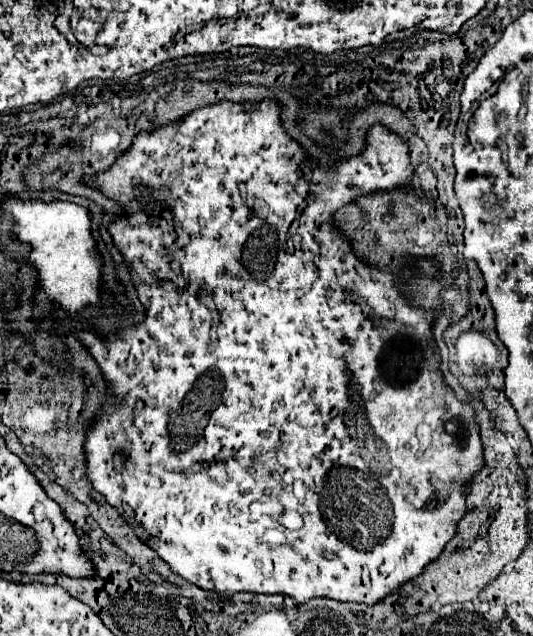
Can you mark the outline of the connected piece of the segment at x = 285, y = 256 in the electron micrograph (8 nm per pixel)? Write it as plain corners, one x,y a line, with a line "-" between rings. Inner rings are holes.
225,100
225,102
215,104
215,106
209,106
209,108
199,108
199,110
191,112
189,116
185,116
185,118
183,118
181,122
177,122
177,124
159,128
159,130
155,130
155,132
151,132
151,134
145,134
145,132
139,134
139,136
135,138
135,142
131,144
131,148
115,162
115,166
109,168
105,174
101,174
101,176
97,178
95,184
99,184
99,188
101,188
101,184
103,184
101,180
107,178
109,184
107,184
107,188
103,188
103,192
105,192
107,196
119,200
121,204
125,204
127,210
131,212
131,216
129,216
127,220
119,220
119,222
115,222
115,224
109,226
109,232
111,232
111,236
113,236
115,246
119,248
119,252
121,252
123,256
133,258
133,260
135,260
135,258
143,260
143,264
145,264
159,280
173,280
173,282
177,282
179,270
181,270
181,278
183,278
183,280
181,280
181,290
159,290
157,284
141,284
141,288
139,288
139,298
141,298
143,306
147,308
147,320
145,320
143,324
139,324
137,328
133,328
133,330
125,330
125,332
121,332
121,334
109,334
109,336
105,338
107,344
103,344
103,338
97,336
95,332
77,332
77,336
85,342
85,346
89,348
89,352
91,352
91,354
95,356
95,360
99,362
105,380
109,380
109,384
111,384
107,406
99,412
99,418
95,420
95,424
91,426
91,430
87,430
85,452
87,452
89,480
91,480
93,488
95,488
97,492
101,492
101,494
105,496
105,500
107,500
111,506
115,506
115,508
135,526
137,536
139,536
145,544
149,544
149,546
171,566
171,570
173,570
175,574
183,576
185,580
189,580
189,582
193,582
193,584
197,584
197,586
201,586
201,588
205,588
205,590
213,590
213,592
227,594
227,596
231,596
231,594
235,594
235,592
287,594
287,596
291,596
293,600
297,600
299,604
301,604
301,602
307,602
309,598
317,598
317,596
327,596
327,598
335,598
335,600
341,600
341,602
365,602
365,604
375,604
375,602
379,602
381,598
385,598
387,592
393,592
397,586
401,586
401,584
405,584
407,580
419,576
419,572
423,572
423,568
425,568
431,560
435,560
435,558
439,556
439,552
443,550
443,546
445,546
445,544
449,542
449,538
455,534
455,522
465,514
465,512
463,512
463,510
465,510
465,508
463,508
463,506
465,506
465,490
467,490
467,488
465,488
465,482
483,466
483,450
481,450
481,440
479,440
479,426
475,424
473,408
467,406
467,404
461,404
461,402
455,398
455,394
443,384
443,378
441,378
441,372
439,372
439,360
437,360
437,356
433,356
431,344
429,344
429,340
425,338
425,336
431,336
431,332
429,332
431,328
429,328
429,326
431,326
431,322
433,322
433,316
423,314
419,308
409,306
409,302
405,302
405,298
401,296
401,292
395,288
395,276
393,276
393,274
381,272
381,270
373,270
373,268
361,264
361,262
353,256
349,244
347,244
339,234
335,234
335,232
331,230
331,216
333,216
333,212
339,210
343,204
351,202
355,196
361,196
361,194
367,194
367,192
375,192
375,190
391,190
391,188
395,188
395,186
403,186
403,184
409,182
409,178
411,178
411,166
409,166
409,156
407,156
407,142
401,140
399,136
391,134
391,132
389,132
387,128
383,128
383,126
373,126
373,128
369,130
369,134
367,134
367,148
363,150
361,156
343,160
343,162
339,162
335,168
329,168
329,170
327,170
327,168
323,168
323,166
313,166
311,162
307,162
307,158
305,158
301,146
299,146
293,138
289,138
289,136
285,134
285,130
281,128
279,112
281,112
279,106
277,106
275,102
267,102
267,100
263,100
263,102
259,102
259,104
233,104
233,102
-
141,190
153,192
155,196
159,196
161,200
167,202
167,214
163,212
161,216
169,216
169,206
171,206
171,220
173,220
171,226
175,226
175,230
173,230
173,232
177,232
175,236
165,236
165,232
159,232
159,226
161,226
161,224
155,224
157,228
151,226
149,214
147,214
147,212
139,212
139,210
135,210
135,208
131,206
133,200
135,200
135,194
141,192
-
213,330
217,330
219,344
215,344
215,340
213,340
213,336
211,336
-
423,424
435,424
435,428
431,428
429,434
423,434
423,432
425,432
425,430
421,430
-
273,474
275,474
277,478
281,478
281,480
301,480
301,482
305,484
305,488
307,488
307,506
311,506
311,516
303,516
303,526
301,526
299,530
295,530
295,532
291,532
291,530
285,528
277,518
267,516
267,514
261,516
261,518
255,520
255,522
251,522
251,518
249,518
249,516
251,516
251,510
249,510
249,504
251,504
251,502
255,502
255,500
267,502
267,500
271,498
271,492
269,492
269,490
271,490
271,486
269,486
269,476
273,476
-
269,528
275,528
275,530
283,532
285,538
287,538
285,544
267,544
267,542
263,542
261,538
263,538
263,534
265,534
-
365,566
369,568
369,574
371,574
371,586
365,586
363,580
361,580
361,568
365,568

